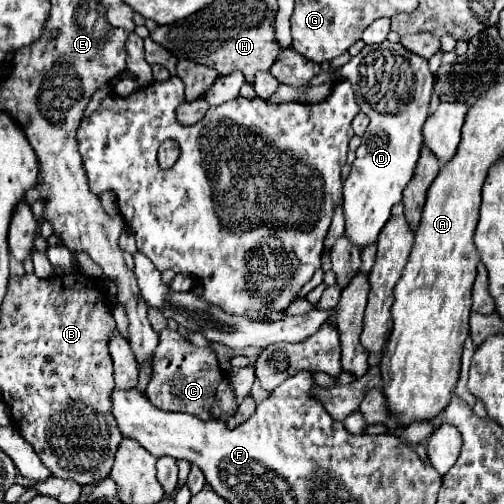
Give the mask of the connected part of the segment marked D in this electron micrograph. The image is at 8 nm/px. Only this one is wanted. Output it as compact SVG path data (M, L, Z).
M382 41L380 45L366 45L342 65L340 79L352 83L360 111L370 117L352 171L344 181L346 235L354 245L364 247L378 239L380 229L390 219L390 209L402 201L402 191L412 179L420 157L422 125L428 117L434 75L424 57L410 53L400 43Z

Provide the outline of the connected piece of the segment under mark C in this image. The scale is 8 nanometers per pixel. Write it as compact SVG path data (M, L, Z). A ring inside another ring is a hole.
M162 329L160 345L154 355L152 381L148 383L148 397L152 397L154 405L168 411L190 413L198 419L218 419L222 413L236 413L238 405L234 401L230 381L226 373L218 367L218 355L212 347L196 347L186 337L182 337L176 329Z

